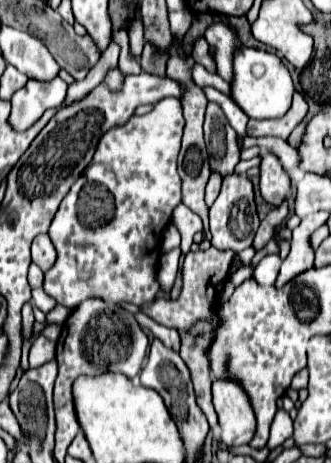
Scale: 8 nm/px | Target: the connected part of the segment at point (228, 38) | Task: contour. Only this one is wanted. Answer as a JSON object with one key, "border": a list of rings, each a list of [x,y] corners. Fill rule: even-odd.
{"border":[[[212,24],[206,30],[208,44],[214,48],[214,58],[216,58],[216,66],[218,66],[218,74],[230,82],[234,78],[232,74],[232,64],[234,64],[234,54],[238,52],[240,40],[230,32],[230,28],[226,28],[224,24]]]}

